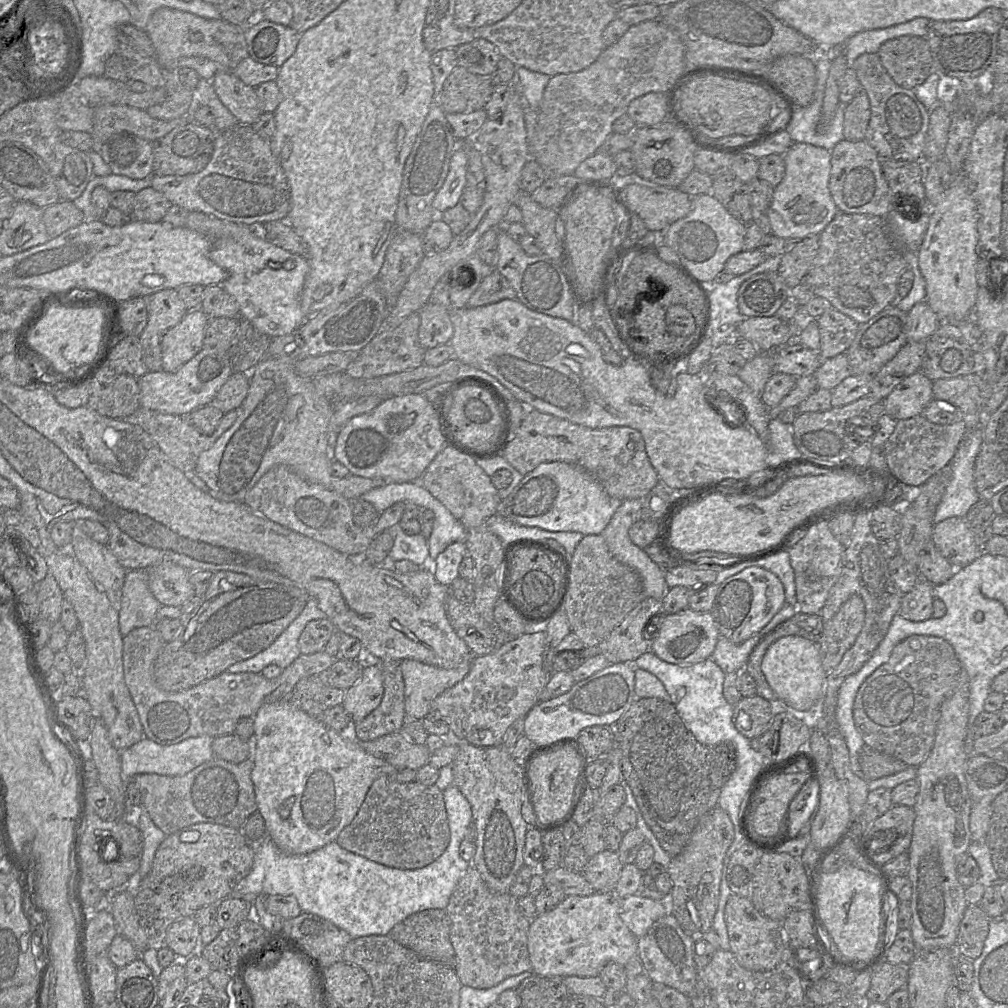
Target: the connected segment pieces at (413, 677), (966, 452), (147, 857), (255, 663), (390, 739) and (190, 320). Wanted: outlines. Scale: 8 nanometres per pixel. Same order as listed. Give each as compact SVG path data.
M473 655L457 667L445 669L413 659L399 662L404 680L406 719L422 720L432 708L434 699L460 682L469 672Z
M982 428L968 430L950 461L952 478L938 505L934 525L951 517L965 518L973 505L981 500L974 481L974 466L983 440Z
M143 807L129 810L132 822L138 827L143 839L140 867L135 880L143 879L151 870L155 853L166 835L153 823Z
M310 598L300 615L265 650L252 658L231 665L230 673L261 673L268 665L275 664L282 670L301 655L299 638L305 626L312 620L325 619L327 615L319 608L315 598Z
M400 732L360 742L360 745L370 755L395 768L410 768L415 771L429 763L431 754L425 744L410 743Z
M202 309L188 311L178 324L163 335L161 342L162 371L175 372L204 347L205 329L209 320L210 318Z

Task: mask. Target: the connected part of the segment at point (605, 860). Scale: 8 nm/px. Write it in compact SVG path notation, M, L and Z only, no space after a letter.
M605 849L589 859L582 874L595 892L613 892L623 867L618 852Z

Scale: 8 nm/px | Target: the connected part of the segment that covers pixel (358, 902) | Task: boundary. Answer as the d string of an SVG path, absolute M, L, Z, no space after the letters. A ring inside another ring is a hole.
M451 785L443 790L443 798L445 803L445 809L447 814L448 826L450 830L450 840L445 849L445 851L433 862L425 867L418 869L398 869L393 867L388 867L374 861L368 860L367 858L352 853L340 845L337 842L331 842L322 848L319 848L311 853L302 855L293 855L281 851L273 841L268 837L266 840L262 841L260 844L254 845L254 864L250 873L239 883L239 890L234 889L228 897L231 898L255 898L256 896L270 896L270 895L292 895L296 898L298 905L302 912L311 913L317 915L325 920L330 921L336 927L346 931L352 938L368 936L368 935L389 935L392 927L404 920L411 914L421 912L427 909L444 909L446 908L449 897L451 896L455 886L457 885L460 878L466 873L470 867L470 863L463 860L459 854L459 846L463 841L464 837L468 832L470 823L472 822L472 809L468 800L463 796L460 790L455 786Z

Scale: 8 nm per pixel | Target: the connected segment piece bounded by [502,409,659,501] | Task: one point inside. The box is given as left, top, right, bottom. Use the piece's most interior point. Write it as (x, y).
(616, 456)

